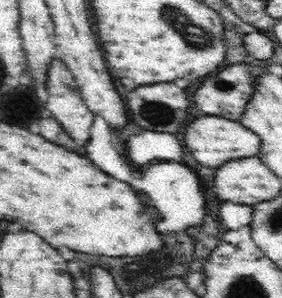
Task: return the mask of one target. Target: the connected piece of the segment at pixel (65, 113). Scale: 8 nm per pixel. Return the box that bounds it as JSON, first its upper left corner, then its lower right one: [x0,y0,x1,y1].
[44,57,94,156]

